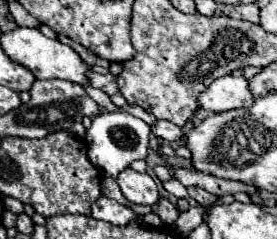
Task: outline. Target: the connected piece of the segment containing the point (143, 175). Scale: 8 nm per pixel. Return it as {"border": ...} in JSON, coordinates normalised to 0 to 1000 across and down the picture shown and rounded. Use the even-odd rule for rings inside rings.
{"border":[[[451,703],[422,736],[422,770],[430,770],[444,820],[466,845],[516,854],[516,862],[552,862],[574,837],[567,762],[531,720],[487,720],[480,703]]]}

